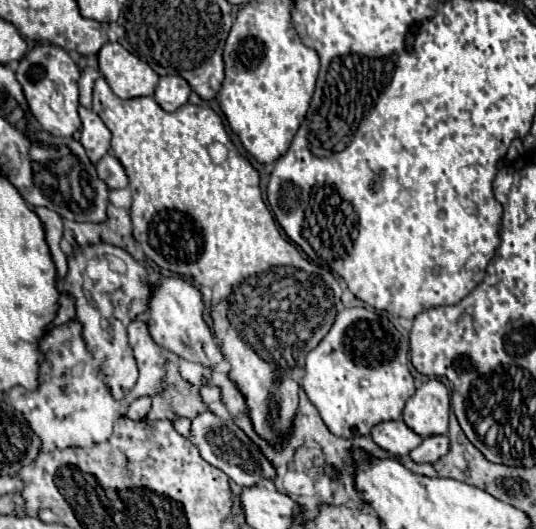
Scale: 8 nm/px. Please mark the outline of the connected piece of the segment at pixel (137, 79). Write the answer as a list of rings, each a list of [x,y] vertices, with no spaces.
[[[107,42],[99,50],[99,70],[119,98],[151,96],[159,76],[151,66],[127,52],[119,42]]]

